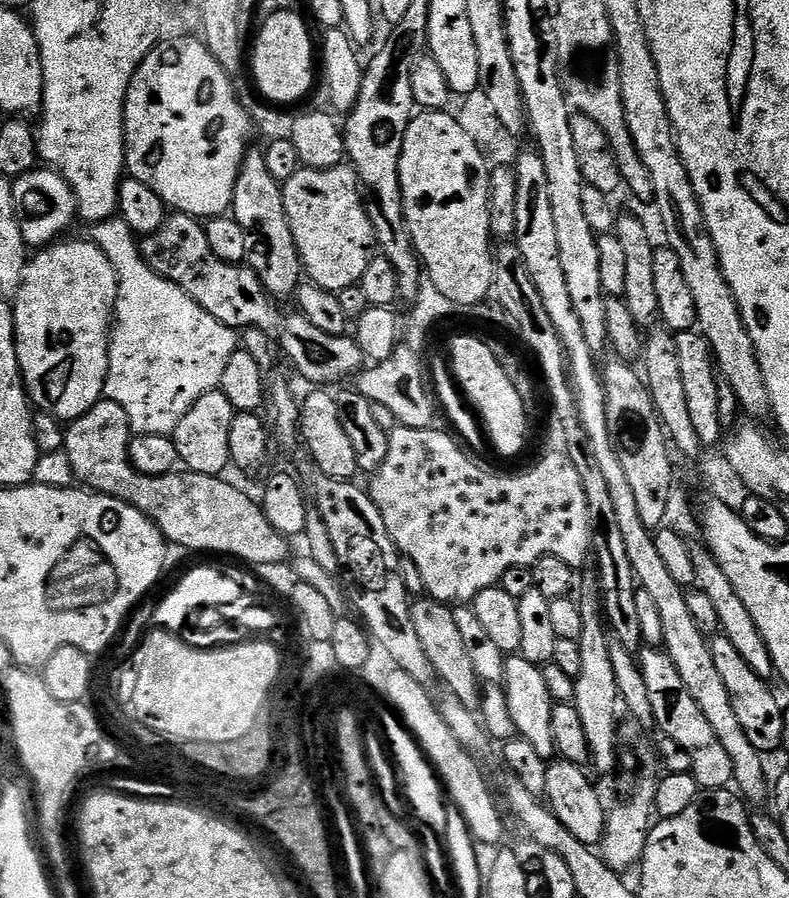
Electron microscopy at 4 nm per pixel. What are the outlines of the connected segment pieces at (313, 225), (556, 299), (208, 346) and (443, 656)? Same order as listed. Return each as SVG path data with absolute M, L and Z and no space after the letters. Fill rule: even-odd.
M347 163L333 168L301 166L282 184L282 187L286 202L286 218L290 222L290 230L298 246L303 275L311 283L337 294L359 284L362 274L366 274L366 266L372 261L376 235L364 209L364 199L360 197L360 180L356 176L356 171Z
M529 150L515 157L514 169L517 184L517 206L514 209L516 230L514 243L525 259L526 270L538 290L546 313L557 330L557 336L564 347L564 359L567 361L567 374L571 381L572 392L576 396L578 416L581 424L589 432L591 446L594 449L595 460L606 478L607 489L614 504L615 517L621 527L623 545L626 546L627 557L637 585L650 593L654 598L654 606L658 606L658 618L662 622L660 635L662 647L668 657L678 666L678 674L682 682L686 682L694 702L698 702L702 714L706 714L706 722L714 730L718 742L730 754L730 762L734 762L732 775L739 795L745 801L769 799L770 776L764 773L765 757L746 738L746 730L738 722L738 714L734 714L734 706L730 703L730 694L726 694L726 682L722 682L722 674L718 674L718 666L712 657L709 637L694 622L690 609L686 606L685 589L674 582L670 570L666 570L666 562L662 562L658 554L654 532L647 529L638 514L637 501L634 498L633 487L630 486L622 463L611 444L607 430L606 390L604 389L601 369L596 366L597 355L586 343L586 334L582 334L582 322L578 319L578 310L574 310L574 302L570 299L570 290L566 287L566 274L562 271L562 261L558 258L558 237L554 227L554 213L550 207L550 186L546 182L546 166L542 164L540 153Z
M117 214L101 224L91 225L91 239L99 244L100 249L110 258L114 266L114 274L118 278L118 298L116 310L110 329L108 342L108 374L104 383L104 396L118 402L122 410L126 410L128 425L133 433L162 434L171 436L172 431L182 422L182 414L194 406L194 402L202 394L217 391L218 381L226 374L226 362L238 351L238 332L228 328L214 318L214 314L206 314L186 290L182 290L165 276L159 276L144 261L140 253L137 233L133 232L124 217ZM148 300L164 300L164 308L172 315L172 328L168 324L148 324Z
M416 598L411 601L412 621L414 631L422 642L422 650L426 658L430 658L432 671L437 677L444 679L444 684L449 693L460 699L462 706L473 710L480 707L480 694L482 681L476 675L474 662L470 662L470 654L466 654L466 645L462 643L462 637L454 623L454 611L449 605L440 600L431 598Z

